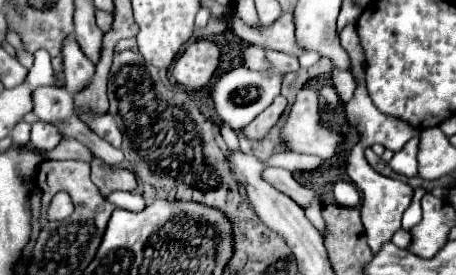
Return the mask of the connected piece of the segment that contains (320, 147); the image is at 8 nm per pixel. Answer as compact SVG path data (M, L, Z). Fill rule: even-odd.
M303 88L291 108L289 120L283 126L281 140L293 152L319 156L328 160L337 154L342 135L321 122L319 96L313 88Z

